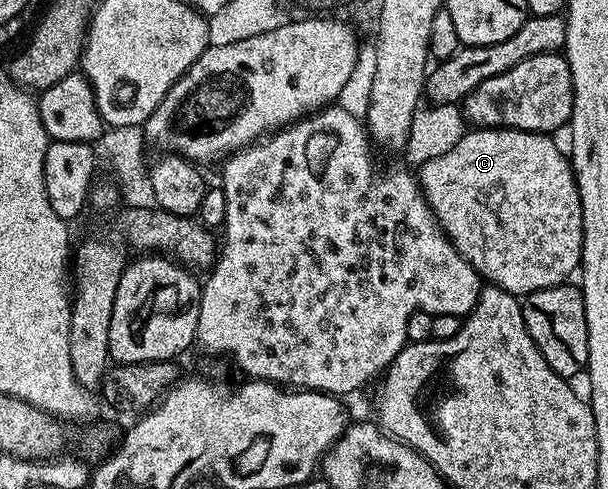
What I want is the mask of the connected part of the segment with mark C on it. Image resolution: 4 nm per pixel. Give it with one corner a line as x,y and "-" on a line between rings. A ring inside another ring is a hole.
472,128
469,129
454,148
435,156
429,162
421,165
418,170
420,189
428,202
432,214
444,235
454,244
457,252
463,256
476,270
485,283
502,288
517,296
533,294
535,290
545,290
551,286
561,285
565,280
577,273
582,252
582,204
576,187
576,177
572,174
572,164
567,153
556,147
555,137
546,134
535,134
529,130
514,130
511,128

